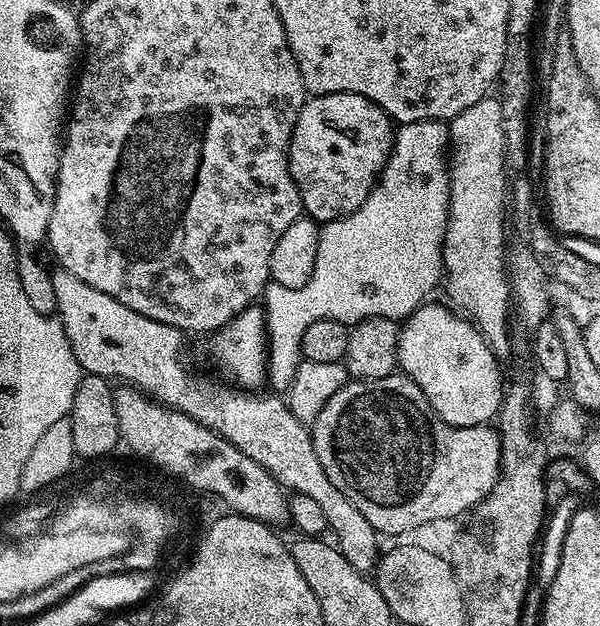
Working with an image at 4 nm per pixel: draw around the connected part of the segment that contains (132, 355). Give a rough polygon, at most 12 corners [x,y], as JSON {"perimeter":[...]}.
{"perimeter":[[55,270],[85,374],[176,408],[312,497],[348,565],[379,532],[274,393],[186,372],[183,332]]}

